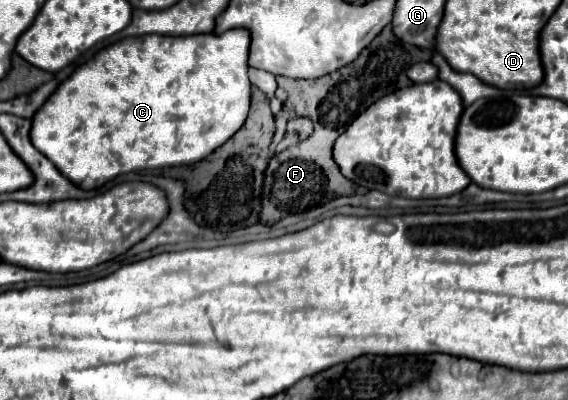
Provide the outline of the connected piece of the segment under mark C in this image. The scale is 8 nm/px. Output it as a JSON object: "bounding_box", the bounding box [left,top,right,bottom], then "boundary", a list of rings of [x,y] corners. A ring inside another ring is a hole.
{"bounding_box":[31,28,251,190],"boundary":[[[233,28],[223,32],[221,36],[209,32],[209,34],[191,34],[191,36],[163,36],[163,34],[147,34],[147,36],[133,36],[123,38],[105,50],[101,50],[93,60],[79,66],[51,96],[49,100],[37,110],[33,116],[33,128],[31,128],[31,142],[39,152],[43,152],[59,170],[63,176],[67,176],[75,186],[83,190],[95,190],[113,180],[119,174],[127,174],[131,170],[149,170],[149,168],[165,168],[165,166],[183,166],[183,164],[195,164],[203,158],[207,158],[219,144],[225,144],[247,120],[249,104],[251,104],[251,82],[247,78],[247,58],[249,58],[249,44],[251,34],[247,28]]]}

